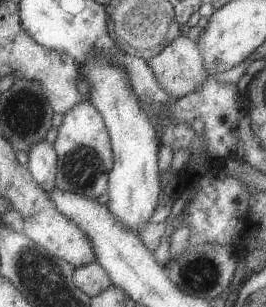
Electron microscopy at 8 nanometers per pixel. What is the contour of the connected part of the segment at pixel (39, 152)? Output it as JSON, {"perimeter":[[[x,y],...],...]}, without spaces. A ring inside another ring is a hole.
{"perimeter":[[[46,140],[36,142],[27,153],[27,170],[32,180],[46,194],[55,187],[57,156],[52,144]]]}

